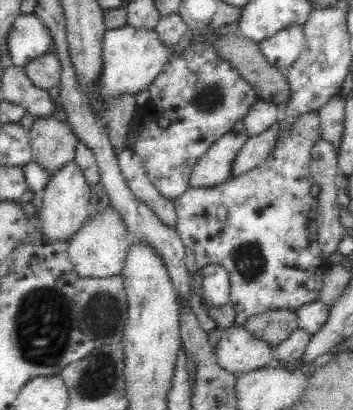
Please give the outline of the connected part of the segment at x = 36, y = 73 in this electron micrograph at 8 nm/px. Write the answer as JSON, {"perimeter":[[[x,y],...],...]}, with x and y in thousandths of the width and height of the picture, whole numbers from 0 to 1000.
{"perimeter":[[[130,127],[119,137],[93,141],[71,166],[79,188],[99,210],[130,222],[164,212],[173,190],[173,161],[153,127]]]}

